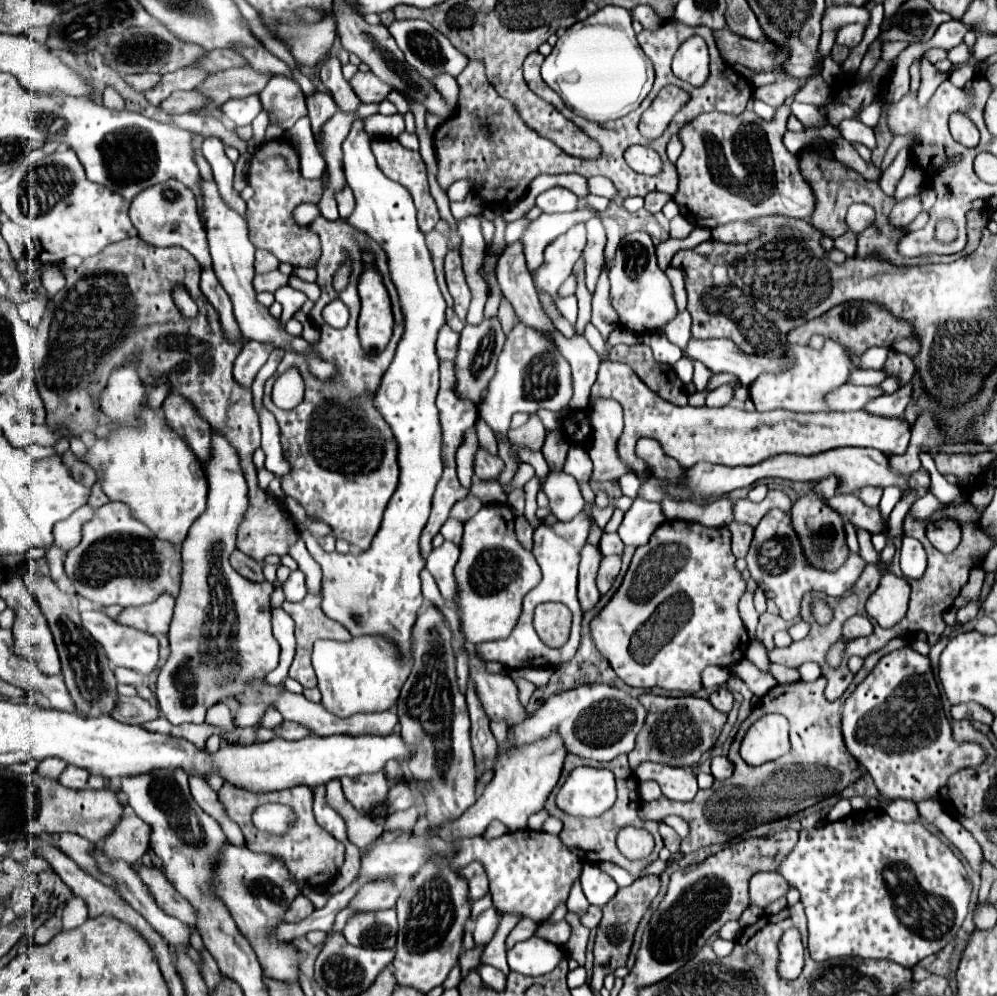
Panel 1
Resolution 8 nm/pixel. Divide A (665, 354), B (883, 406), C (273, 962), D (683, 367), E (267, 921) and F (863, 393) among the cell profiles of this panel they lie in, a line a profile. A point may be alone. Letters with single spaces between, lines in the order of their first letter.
A
B
C E
D
F

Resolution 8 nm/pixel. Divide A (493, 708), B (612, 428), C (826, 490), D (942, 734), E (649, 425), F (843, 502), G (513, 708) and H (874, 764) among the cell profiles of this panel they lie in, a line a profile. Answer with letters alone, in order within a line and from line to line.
A G
B
C
D H
E
F

